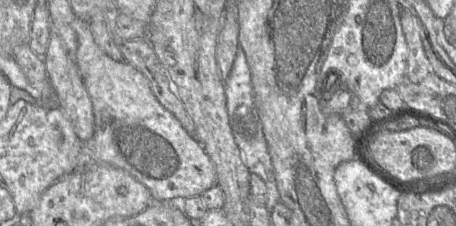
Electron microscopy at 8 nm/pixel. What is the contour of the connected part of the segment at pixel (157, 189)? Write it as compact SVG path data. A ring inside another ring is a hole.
M76 17L74 29L78 40L76 63L92 101L95 123L92 138L82 144L77 167L92 161L121 168L146 186L153 201L160 203L201 196L217 184L215 167L210 157L180 121L157 100L148 79L129 63L114 61L105 54L95 43L88 20Z

